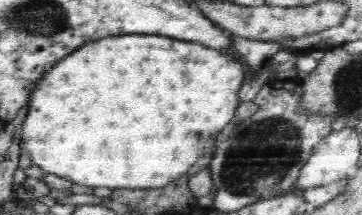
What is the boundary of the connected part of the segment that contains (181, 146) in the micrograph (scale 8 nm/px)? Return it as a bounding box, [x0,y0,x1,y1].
[21,34,250,189]

